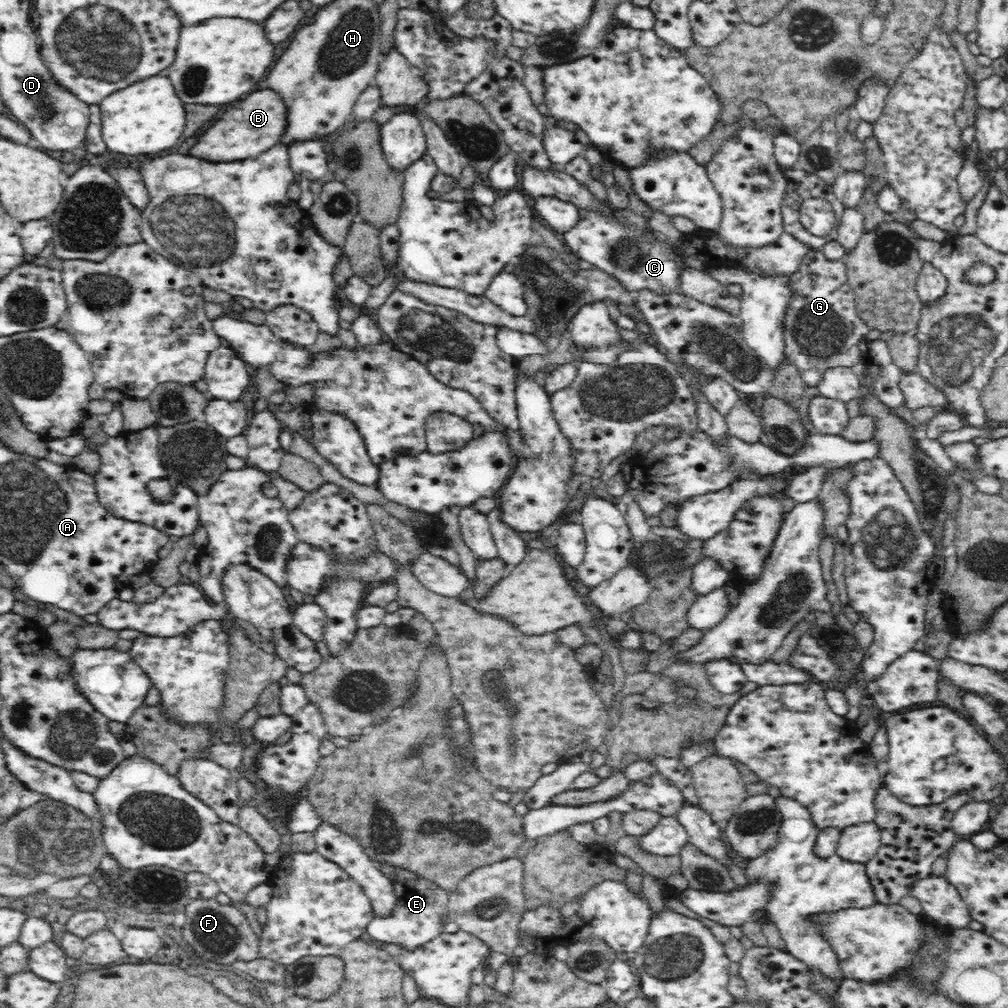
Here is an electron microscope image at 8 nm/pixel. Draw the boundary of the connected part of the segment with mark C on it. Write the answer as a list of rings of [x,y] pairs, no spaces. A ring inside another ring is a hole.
[[[612,207],[612,214],[608,218],[604,218],[597,212],[587,212],[586,216],[580,219],[574,228],[563,233],[563,236],[566,246],[570,248],[571,254],[576,259],[588,261],[616,279],[620,279],[620,284],[628,291],[648,288],[652,291],[667,293],[678,290],[680,267],[684,264],[682,256],[675,254],[674,248],[668,242],[660,241],[654,233],[649,234],[649,232],[648,220],[638,216],[629,208],[617,210]]]

